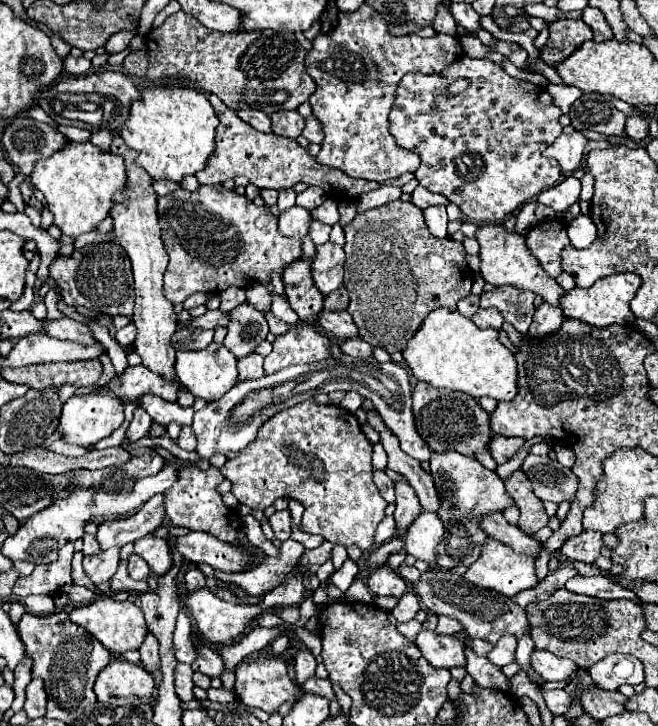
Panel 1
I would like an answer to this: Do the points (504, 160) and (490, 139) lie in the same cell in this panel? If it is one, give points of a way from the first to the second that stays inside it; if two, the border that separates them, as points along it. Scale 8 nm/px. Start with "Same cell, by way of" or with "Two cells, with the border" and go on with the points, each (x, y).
Same cell, by way of (498, 149)

